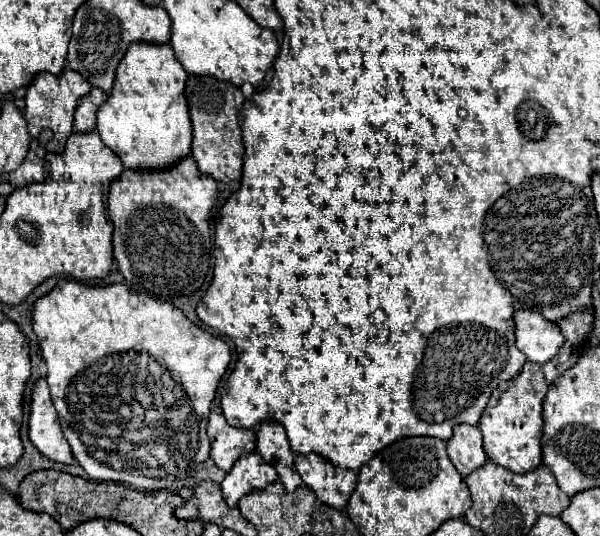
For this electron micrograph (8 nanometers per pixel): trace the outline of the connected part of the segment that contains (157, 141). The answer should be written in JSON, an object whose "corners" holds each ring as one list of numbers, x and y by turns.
{"corners":[[135,42,129,46,117,68,115,86,103,108,97,112,97,132,125,168,169,168,169,164,177,164,181,156,189,156,193,128,185,100,185,82,187,72,169,44]]}

